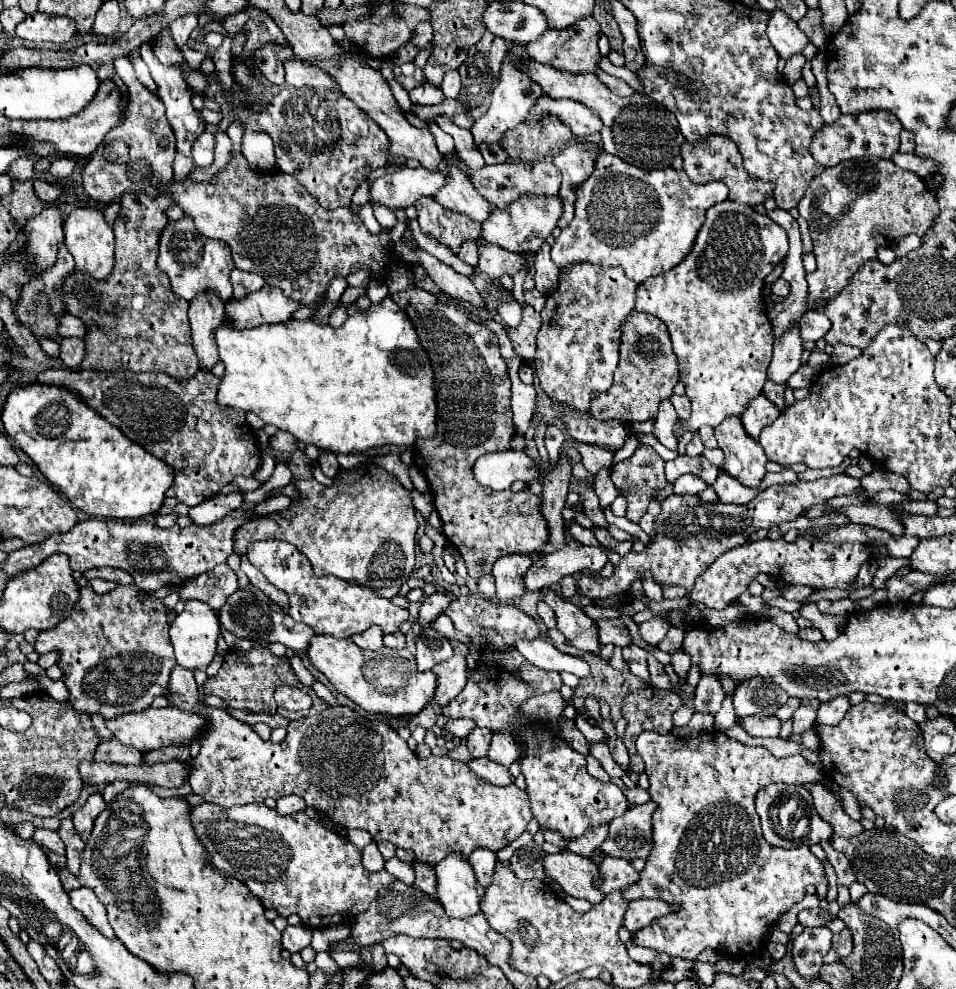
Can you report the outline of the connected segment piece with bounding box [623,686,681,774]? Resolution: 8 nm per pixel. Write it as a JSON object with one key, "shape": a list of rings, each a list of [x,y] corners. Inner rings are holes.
{"shape":[[[645,688],[631,692],[623,702],[623,716],[627,718],[627,730],[623,734],[623,742],[629,752],[629,770],[635,774],[645,772],[645,762],[635,754],[635,738],[643,730],[653,730],[657,734],[671,732],[671,714],[681,706],[681,698],[675,692]]]}

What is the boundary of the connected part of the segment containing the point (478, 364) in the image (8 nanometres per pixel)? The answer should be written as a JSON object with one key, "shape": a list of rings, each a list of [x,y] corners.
{"shape":[[[409,286],[403,292],[389,294],[397,306],[403,306],[407,310],[421,346],[425,348],[431,368],[435,374],[435,400],[437,400],[437,432],[435,438],[419,438],[415,442],[415,464],[423,468],[425,478],[429,480],[429,490],[435,500],[435,508],[439,512],[439,518],[443,522],[443,534],[447,540],[457,548],[461,558],[467,562],[469,576],[473,580],[479,580],[483,574],[491,574],[491,566],[497,558],[513,552],[531,554],[539,546],[547,544],[549,540],[549,528],[545,518],[539,512],[539,498],[529,492],[529,488],[523,488],[521,492],[495,492],[491,488],[479,486],[475,480],[471,466],[475,460],[489,452],[503,452],[511,450],[509,442],[517,434],[513,418],[511,418],[511,382],[507,374],[507,364],[499,354],[499,342],[497,336],[487,330],[483,324],[471,320],[463,310],[457,310],[455,306],[441,304],[433,294],[429,294],[423,288]]]}

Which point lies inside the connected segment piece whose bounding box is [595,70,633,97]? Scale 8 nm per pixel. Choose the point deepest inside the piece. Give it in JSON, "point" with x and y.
{"point":[620,87]}

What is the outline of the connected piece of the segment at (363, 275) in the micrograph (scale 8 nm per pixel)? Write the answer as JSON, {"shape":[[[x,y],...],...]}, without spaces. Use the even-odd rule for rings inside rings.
{"shape":[[[358,270],[355,273],[349,274],[346,277],[346,280],[348,281],[349,286],[353,286],[353,287],[365,287],[369,280],[370,280],[370,276],[368,274],[369,272],[367,270]]]}

